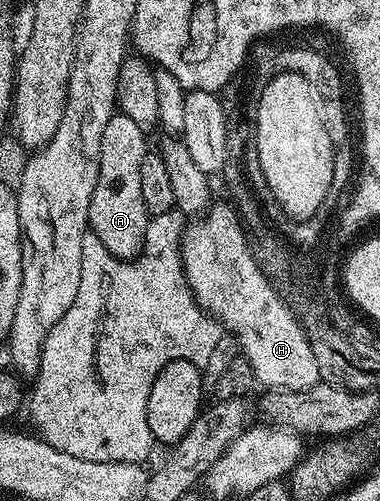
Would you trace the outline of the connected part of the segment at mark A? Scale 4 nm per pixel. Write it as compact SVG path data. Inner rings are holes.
M120 112L108 119L100 139L100 175L92 191L88 229L100 243L104 243L104 247L108 247L108 251L112 251L112 255L123 259L133 259L142 252L146 228L152 220L140 196L140 163L148 151L146 141L147 134L136 127L133 119Z

